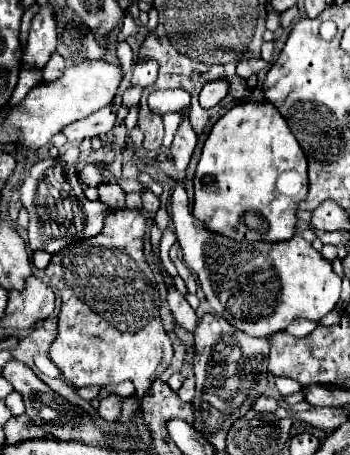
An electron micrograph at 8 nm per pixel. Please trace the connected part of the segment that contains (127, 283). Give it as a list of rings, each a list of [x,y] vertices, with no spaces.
[[[121,208],[121,210],[107,210],[107,216],[105,216],[105,226],[103,230],[93,236],[93,238],[87,238],[87,240],[79,240],[75,244],[69,244],[67,248],[63,248],[63,252],[57,252],[53,254],[45,274],[47,278],[51,280],[51,284],[61,292],[61,312],[59,312],[59,322],[57,322],[57,338],[51,342],[49,346],[49,358],[53,360],[53,364],[61,370],[61,374],[77,388],[83,388],[83,386],[105,386],[105,384],[111,384],[111,382],[125,382],[125,380],[131,380],[137,388],[137,396],[143,398],[143,394],[147,392],[147,388],[151,386],[151,382],[157,378],[157,372],[161,368],[161,372],[169,366],[169,360],[173,358],[173,346],[171,346],[171,340],[163,328],[163,320],[161,320],[161,296],[159,296],[159,280],[157,280],[157,274],[153,272],[153,268],[149,266],[147,258],[145,258],[145,234],[147,234],[147,228],[149,228],[149,220],[145,214],[141,214],[139,210],[129,210],[129,208]]]

